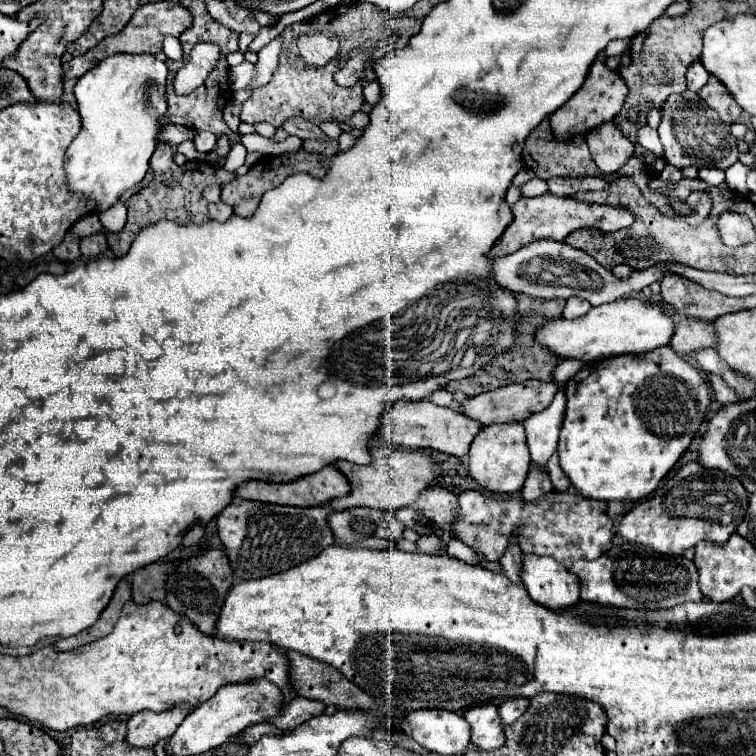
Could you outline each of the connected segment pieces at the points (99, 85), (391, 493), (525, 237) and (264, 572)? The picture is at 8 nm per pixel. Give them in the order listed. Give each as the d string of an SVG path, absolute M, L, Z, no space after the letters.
M111 55L77 81L75 99L81 115L81 131L65 153L63 169L69 191L91 199L95 203L97 215L113 207L125 191L137 187L143 181L149 169L149 159L159 145L157 137L163 131L161 119L167 113L165 87L167 65L155 55Z
M371 447L369 449L373 461L369 465L355 465L349 461L335 461L335 465L343 465L343 475L349 479L351 493L339 499L331 499L325 503L331 511L343 511L349 507L375 507L395 511L407 505L413 505L419 497L419 491L427 487L439 473L431 463L431 457L425 451L397 449L397 447Z
M551 193L539 195L539 197L521 197L513 207L513 221L509 227L503 231L499 241L495 241L493 249L489 251L489 257L501 257L501 255L511 255L517 249L537 241L537 239L553 239L553 241L563 241L571 231L579 227L599 227L601 231L617 231L623 227L629 227L633 223L633 215L625 209L615 209L609 205L587 205L571 197L555 197Z
M233 497L233 501L219 513L217 531L221 543L225 545L225 553L231 561L237 579L259 579L291 569L293 565L299 565L315 557L321 549L335 543L327 525L327 509L323 507L287 507L287 505L271 505L261 501L245 501L241 497Z

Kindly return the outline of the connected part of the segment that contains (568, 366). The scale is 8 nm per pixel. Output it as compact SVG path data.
M561 361L555 369L553 369L553 381L557 383L557 385L563 385L563 383L567 383L577 371L579 371L581 367L579 365L575 365L575 361Z

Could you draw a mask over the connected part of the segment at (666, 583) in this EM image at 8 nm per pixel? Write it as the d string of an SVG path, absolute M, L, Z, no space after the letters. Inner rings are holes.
M625 543L611 547L601 555L601 561L577 561L571 571L581 581L581 601L599 603L611 607L631 609L671 609L679 603L703 601L703 593L697 583L697 567L685 557L669 557L645 549L643 545Z

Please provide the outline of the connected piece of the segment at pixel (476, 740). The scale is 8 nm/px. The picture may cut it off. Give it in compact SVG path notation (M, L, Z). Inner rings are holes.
M489 703L467 709L463 717L471 725L471 743L477 749L493 751L503 745L503 725L497 715L497 705Z

